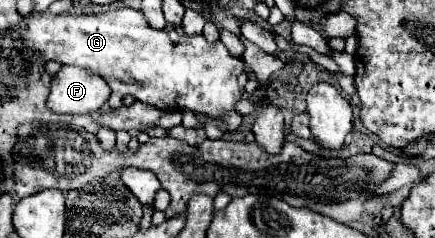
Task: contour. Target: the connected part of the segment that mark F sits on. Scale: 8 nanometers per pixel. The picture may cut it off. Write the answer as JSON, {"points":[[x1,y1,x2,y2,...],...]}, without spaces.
{"points":[[62,66,54,76,48,108,58,114,88,114,100,110,110,96,108,82,80,66]]}

